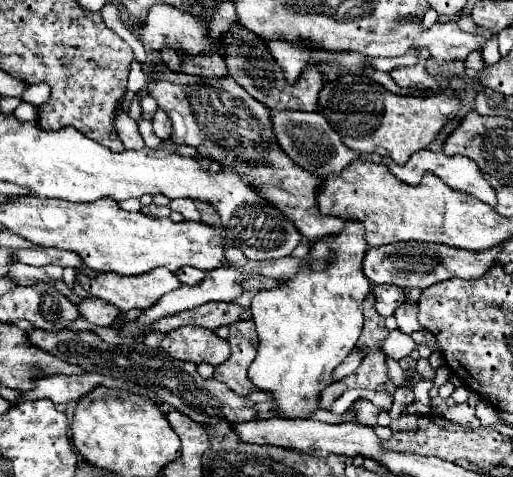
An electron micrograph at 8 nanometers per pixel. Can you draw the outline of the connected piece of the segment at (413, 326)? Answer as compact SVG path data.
M402 304L400 308L396 308L394 316L398 320L398 328L406 334L414 332L414 330L420 330L422 326L418 324L416 320L416 314L418 314L418 306L416 304Z

